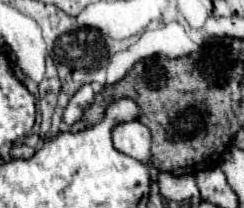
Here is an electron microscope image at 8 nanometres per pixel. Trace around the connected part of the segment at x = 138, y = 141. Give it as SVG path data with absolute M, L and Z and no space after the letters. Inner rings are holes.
M140 120L118 122L118 126L114 126L114 130L112 130L112 142L118 152L142 162L150 170L152 182L158 180L158 168L154 166L152 152L150 152L152 134L150 134L148 126L144 126Z

